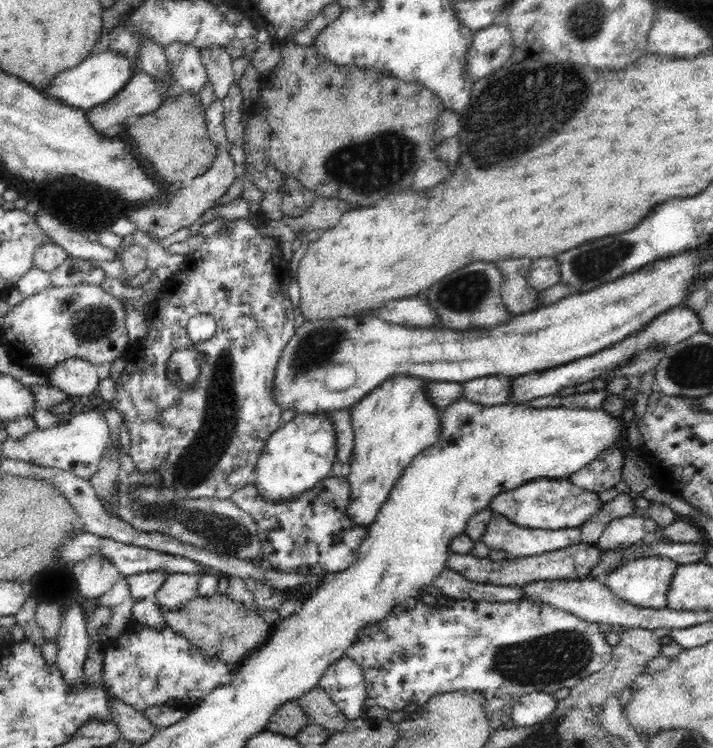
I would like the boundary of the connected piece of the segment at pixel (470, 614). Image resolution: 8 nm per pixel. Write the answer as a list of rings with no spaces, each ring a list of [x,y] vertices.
[[[414,597],[403,600],[387,615],[376,624],[364,626],[345,652],[362,668],[367,696],[392,712],[410,704],[424,706],[432,696],[444,692],[479,692],[485,700],[483,707],[492,732],[511,725],[511,710],[525,692],[571,689],[583,678],[602,670],[613,655],[613,647],[606,642],[598,623],[526,599],[508,602],[455,599],[452,607],[446,608],[428,605]]]

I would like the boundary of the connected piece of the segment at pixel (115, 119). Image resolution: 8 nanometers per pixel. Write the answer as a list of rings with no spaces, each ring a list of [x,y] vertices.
[[[139,72],[124,86],[122,91],[116,92],[116,94],[112,96],[112,100],[108,100],[108,102],[104,102],[104,104],[100,104],[100,106],[94,106],[94,108],[90,108],[90,110],[86,110],[84,115],[86,115],[86,119],[90,121],[88,125],[92,125],[92,127],[97,130],[96,133],[112,138],[112,136],[116,136],[116,134],[120,134],[120,132],[108,134],[110,130],[118,128],[121,124],[132,125],[137,117],[154,112],[154,110],[164,102],[164,99],[169,98],[166,96],[166,92],[168,92],[168,89],[163,86],[163,82],[157,82],[154,76],[146,72]]]

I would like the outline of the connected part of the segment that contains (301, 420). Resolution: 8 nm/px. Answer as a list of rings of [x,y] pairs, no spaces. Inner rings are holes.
[[[326,412],[312,414],[297,414],[289,422],[276,429],[264,445],[255,466],[256,480],[254,485],[264,501],[276,503],[278,501],[295,500],[298,496],[309,492],[320,480],[330,474],[330,468],[337,461],[336,431]]]

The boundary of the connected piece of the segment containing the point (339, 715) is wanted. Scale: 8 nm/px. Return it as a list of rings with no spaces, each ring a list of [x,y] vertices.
[[[320,686],[314,687],[301,696],[299,705],[320,725],[330,732],[350,730],[354,725],[347,722],[344,713]]]

